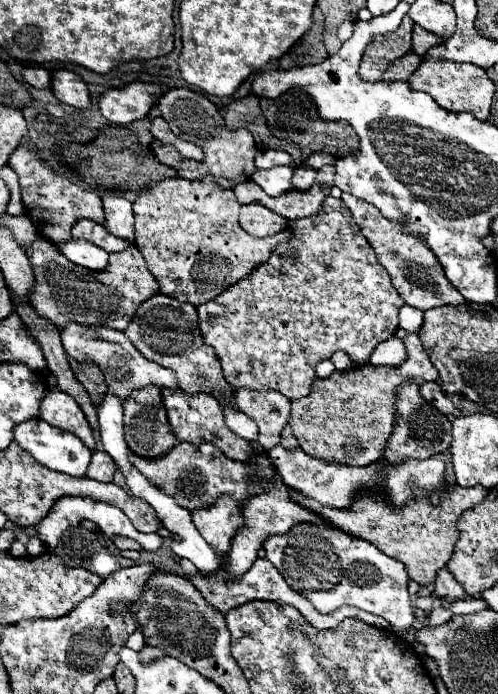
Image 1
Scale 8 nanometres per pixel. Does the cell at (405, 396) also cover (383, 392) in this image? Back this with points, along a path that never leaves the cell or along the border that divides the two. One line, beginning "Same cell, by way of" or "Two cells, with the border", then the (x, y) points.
Two cells, with the border (381, 460), (384, 447), (387, 446), (394, 428), (396, 416), (395, 390), (401, 384), (408, 381), (417, 383), (420, 386)

